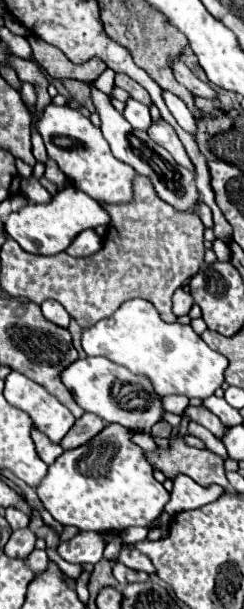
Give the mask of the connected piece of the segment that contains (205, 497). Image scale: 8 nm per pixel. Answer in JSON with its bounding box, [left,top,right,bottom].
[166,475,224,517]

